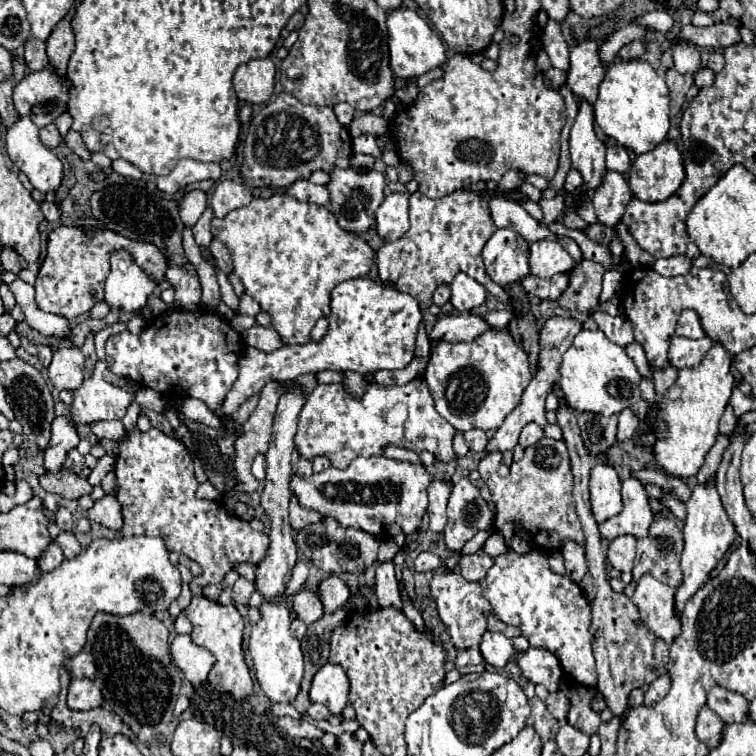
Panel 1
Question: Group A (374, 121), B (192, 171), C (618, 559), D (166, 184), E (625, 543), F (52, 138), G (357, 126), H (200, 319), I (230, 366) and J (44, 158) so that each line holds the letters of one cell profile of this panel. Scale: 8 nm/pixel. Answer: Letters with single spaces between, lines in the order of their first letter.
A G
B D
C E
F
H I
J

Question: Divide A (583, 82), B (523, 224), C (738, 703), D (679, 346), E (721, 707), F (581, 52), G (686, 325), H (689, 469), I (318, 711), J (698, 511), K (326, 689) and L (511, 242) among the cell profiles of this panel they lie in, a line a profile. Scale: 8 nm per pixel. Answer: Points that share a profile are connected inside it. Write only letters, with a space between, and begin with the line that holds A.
A F
B
C E
D
G
H
I
J
K
L

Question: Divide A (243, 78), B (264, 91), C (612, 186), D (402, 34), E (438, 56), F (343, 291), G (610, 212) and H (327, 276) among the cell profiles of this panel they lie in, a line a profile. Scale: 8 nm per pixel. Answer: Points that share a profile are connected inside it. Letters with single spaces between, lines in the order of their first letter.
A B
C G
D E
F
H

